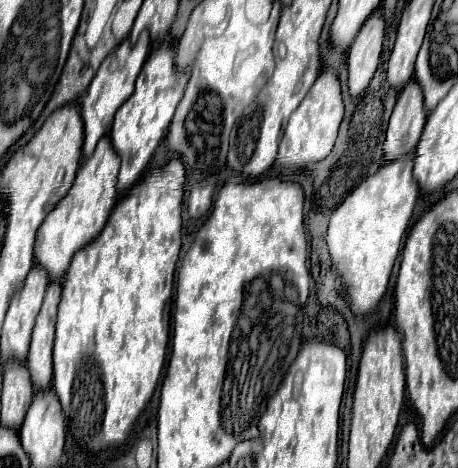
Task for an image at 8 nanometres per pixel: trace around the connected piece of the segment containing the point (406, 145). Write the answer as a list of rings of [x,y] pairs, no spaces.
[[[410,80],[406,88],[402,88],[402,92],[398,94],[396,106],[390,116],[384,140],[386,162],[396,160],[398,156],[404,156],[416,148],[424,122],[426,122],[424,92],[416,80]]]

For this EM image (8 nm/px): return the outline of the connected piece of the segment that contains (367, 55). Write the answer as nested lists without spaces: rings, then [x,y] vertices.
[[[374,10],[362,24],[354,44],[348,50],[348,86],[352,96],[364,94],[372,80],[384,42],[384,18],[380,10]]]

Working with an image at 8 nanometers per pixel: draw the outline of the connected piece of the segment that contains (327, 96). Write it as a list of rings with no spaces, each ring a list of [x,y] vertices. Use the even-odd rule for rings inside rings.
[[[326,66],[316,78],[306,98],[300,102],[300,106],[290,116],[284,128],[284,136],[280,142],[276,162],[280,166],[304,166],[304,164],[324,160],[336,142],[342,116],[344,116],[344,104],[342,104],[340,80],[338,80],[338,74],[330,66]]]

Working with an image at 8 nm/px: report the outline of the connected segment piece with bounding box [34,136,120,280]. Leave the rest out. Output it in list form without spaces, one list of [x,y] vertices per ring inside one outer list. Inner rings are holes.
[[[102,136],[92,156],[80,164],[72,188],[44,218],[36,234],[34,258],[50,274],[50,280],[62,280],[72,256],[86,246],[104,228],[114,204],[116,204],[116,176],[120,168],[120,156],[114,152],[108,136]]]

